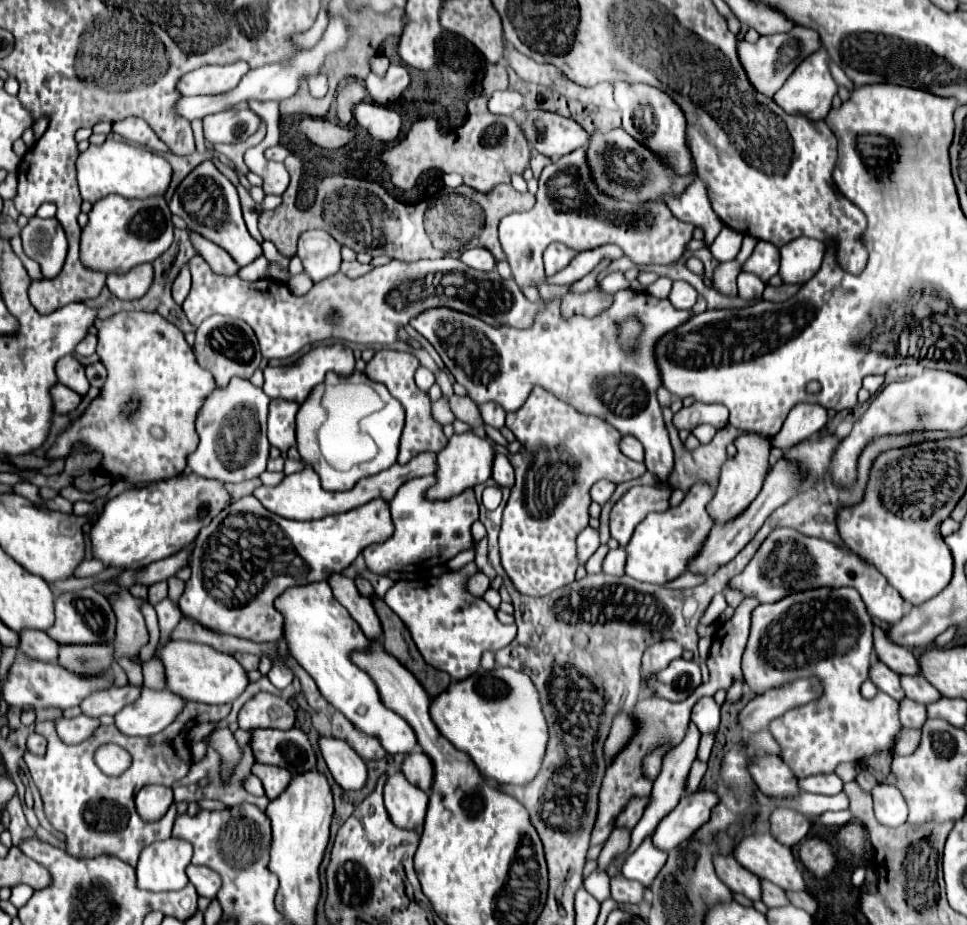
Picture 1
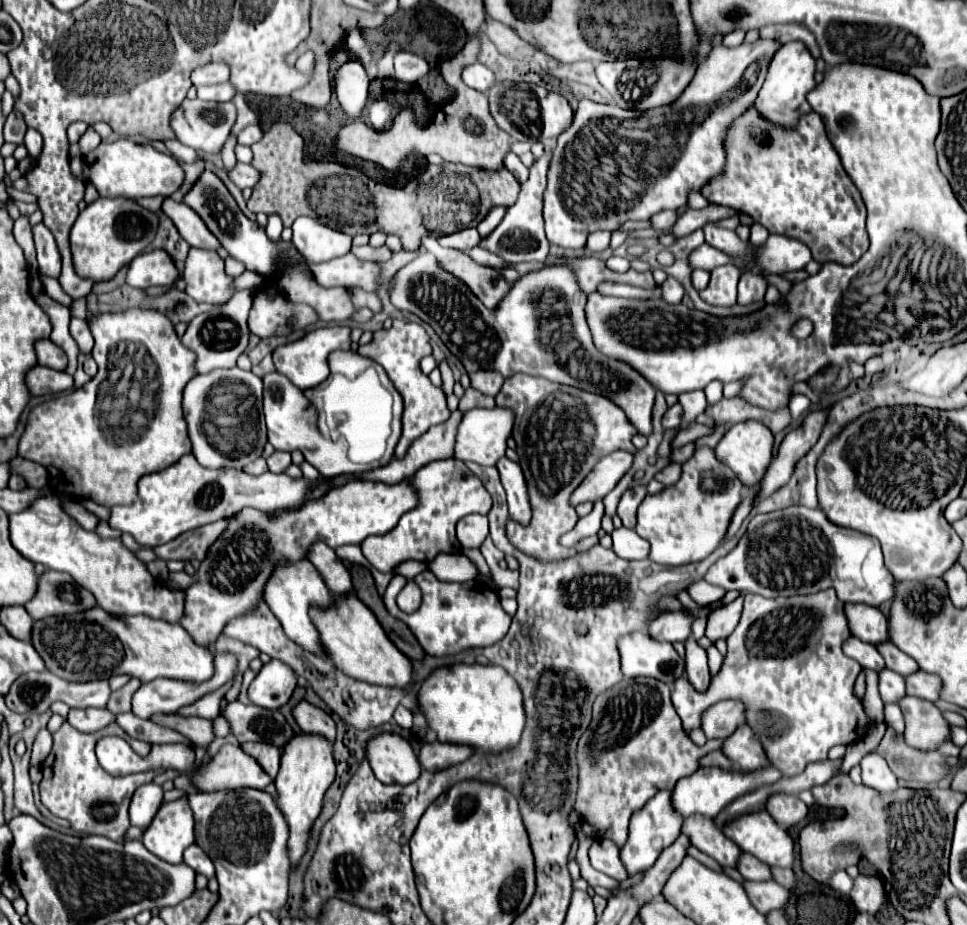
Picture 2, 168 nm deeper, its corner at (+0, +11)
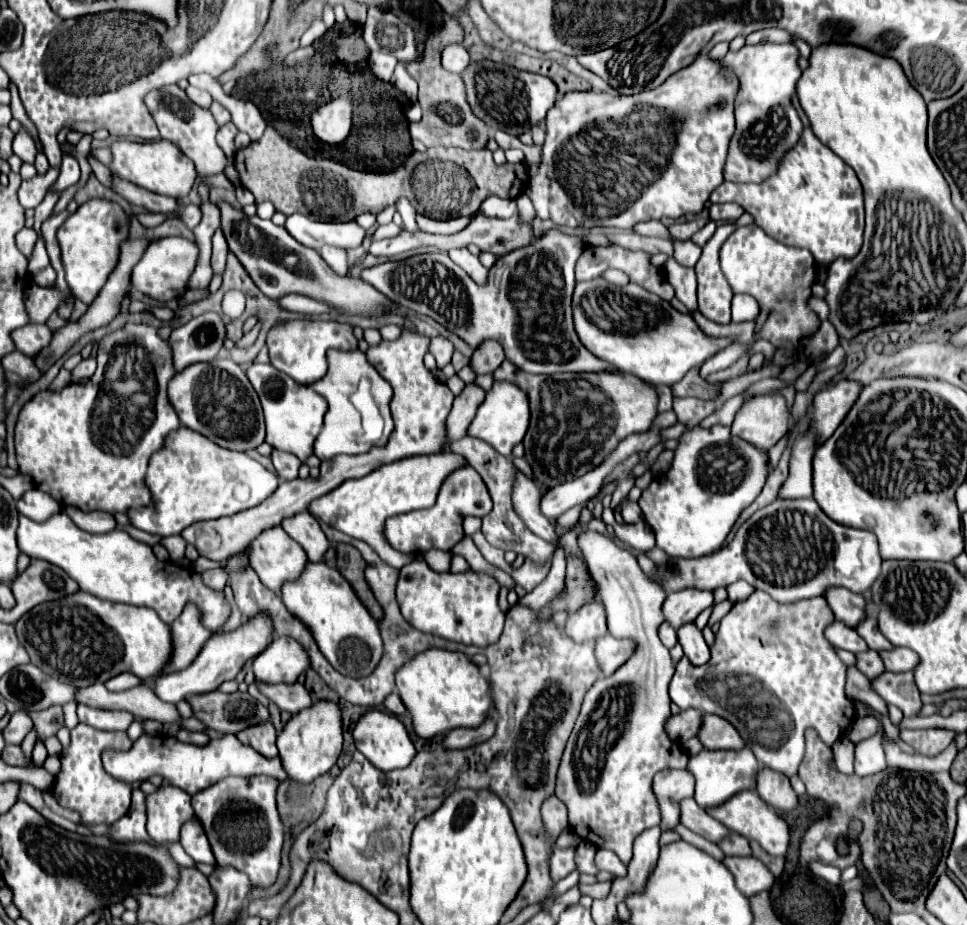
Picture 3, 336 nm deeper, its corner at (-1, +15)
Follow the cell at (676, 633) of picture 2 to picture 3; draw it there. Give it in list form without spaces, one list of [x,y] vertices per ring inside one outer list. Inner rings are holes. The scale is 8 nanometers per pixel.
[[[688,588],[680,592],[670,592],[662,606],[664,618],[674,626],[680,628],[686,622],[694,622],[696,616],[714,604],[710,590]]]

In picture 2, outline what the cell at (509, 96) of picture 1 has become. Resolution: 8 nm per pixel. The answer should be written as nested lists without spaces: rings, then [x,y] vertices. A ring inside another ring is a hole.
[[[471,64],[471,66],[467,66],[467,68],[463,70],[463,80],[465,80],[467,86],[471,86],[473,90],[483,92],[483,94],[485,94],[491,86],[497,84],[495,74],[493,74],[487,66],[483,66],[483,64]]]

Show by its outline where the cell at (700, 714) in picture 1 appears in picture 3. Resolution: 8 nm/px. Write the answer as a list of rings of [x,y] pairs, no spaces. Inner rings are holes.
[[[684,624],[684,628],[678,628],[678,642],[684,648],[684,654],[690,658],[694,666],[702,666],[710,658],[710,648],[704,642],[702,630],[696,628],[696,624]]]

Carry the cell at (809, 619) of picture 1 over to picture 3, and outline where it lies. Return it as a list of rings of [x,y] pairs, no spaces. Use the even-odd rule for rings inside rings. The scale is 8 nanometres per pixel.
[[[756,590],[750,598],[746,598],[742,602],[736,602],[732,606],[732,610],[720,620],[720,628],[714,634],[714,644],[710,646],[710,654],[712,656],[710,656],[708,664],[704,664],[704,666],[692,666],[686,656],[676,664],[676,672],[674,672],[672,682],[670,682],[670,698],[672,698],[674,704],[678,704],[680,710],[696,708],[696,710],[702,710],[702,712],[716,712],[720,718],[726,718],[740,732],[740,736],[746,740],[746,746],[754,752],[754,756],[760,760],[762,766],[768,766],[772,770],[778,770],[778,772],[782,772],[786,776],[794,776],[798,772],[798,766],[800,766],[802,756],[804,756],[804,730],[806,728],[814,728],[818,732],[818,736],[828,746],[832,746],[842,736],[842,732],[850,728],[852,718],[854,718],[854,704],[846,698],[846,692],[844,692],[846,664],[834,654],[834,646],[824,638],[824,628],[828,624],[832,624],[832,620],[834,620],[834,614],[832,614],[832,610],[828,608],[828,604],[826,604],[826,600],[822,596],[808,598],[808,600],[800,600],[800,602],[790,602],[790,604],[780,604],[772,596],[768,596],[766,592]]]

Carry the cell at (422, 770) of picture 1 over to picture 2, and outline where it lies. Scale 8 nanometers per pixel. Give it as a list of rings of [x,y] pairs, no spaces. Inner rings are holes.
[[[433,742],[433,744],[423,744],[417,758],[423,770],[427,772],[441,772],[449,766],[461,764],[473,754],[473,748],[467,746],[457,746],[457,744],[447,744],[447,742]]]

